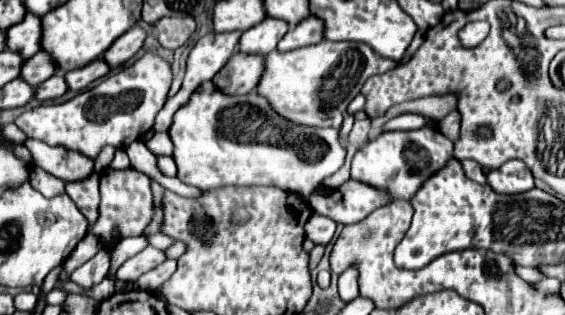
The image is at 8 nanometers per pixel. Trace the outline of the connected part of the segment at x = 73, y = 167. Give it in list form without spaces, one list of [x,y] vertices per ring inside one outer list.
[[[31,138],[25,142],[25,146],[29,148],[35,166],[61,178],[63,182],[83,180],[93,172],[93,158],[87,158],[81,152],[67,150],[63,146],[47,146]]]

